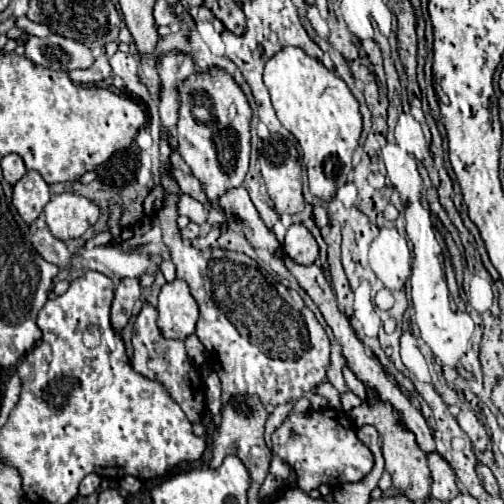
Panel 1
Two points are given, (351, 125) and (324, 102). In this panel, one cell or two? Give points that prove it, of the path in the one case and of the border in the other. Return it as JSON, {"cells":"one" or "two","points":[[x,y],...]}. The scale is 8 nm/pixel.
{"cells":"one","points":[[337,113]]}

